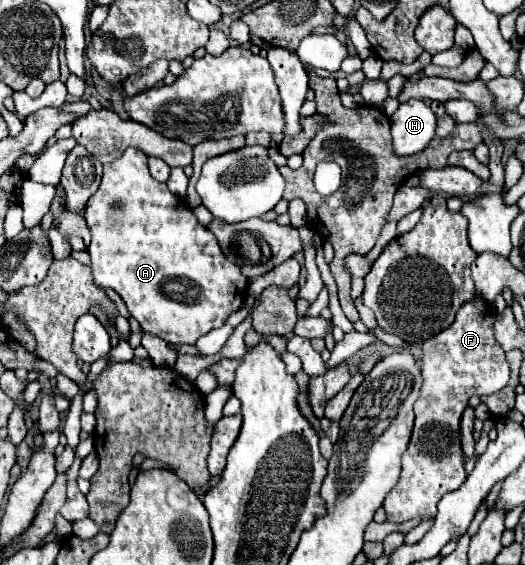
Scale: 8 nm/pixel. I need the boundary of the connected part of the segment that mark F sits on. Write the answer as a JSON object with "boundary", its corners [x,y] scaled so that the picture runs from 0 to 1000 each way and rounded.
{"boundary":[[[901,527],[878,549],[870,552],[870,563],[855,584],[844,584],[840,591],[817,598],[806,605],[806,634],[802,634],[802,665],[806,683],[798,690],[798,704],[790,712],[790,754],[783,765],[779,789],[768,804],[768,828],[760,853],[741,867],[730,899],[741,924],[775,924],[787,917],[798,920],[825,920],[832,910],[832,888],[851,871],[870,867],[886,850],[886,814],[882,814],[882,793],[878,793],[878,733],[890,722],[890,712],[897,701],[924,701],[950,694],[966,673],[970,673],[970,644],[962,637],[962,623],[947,612],[939,598],[939,577],[943,570],[943,549],[935,538],[928,538],[916,527]]]}

